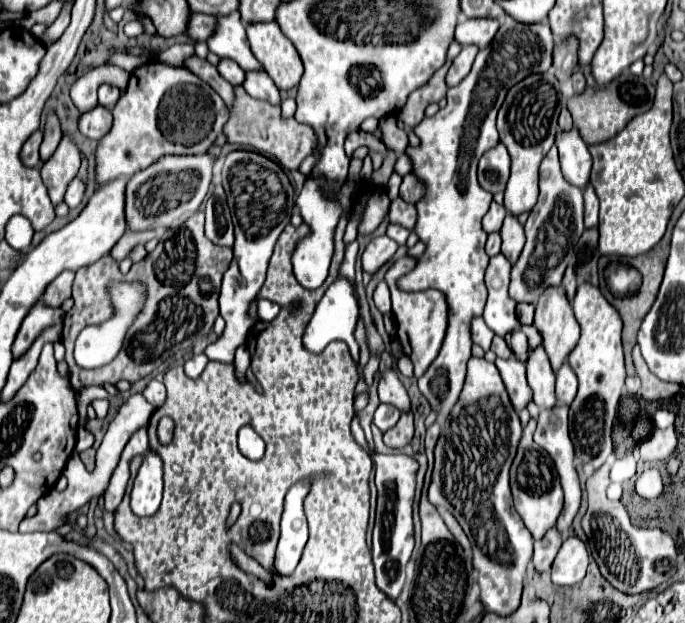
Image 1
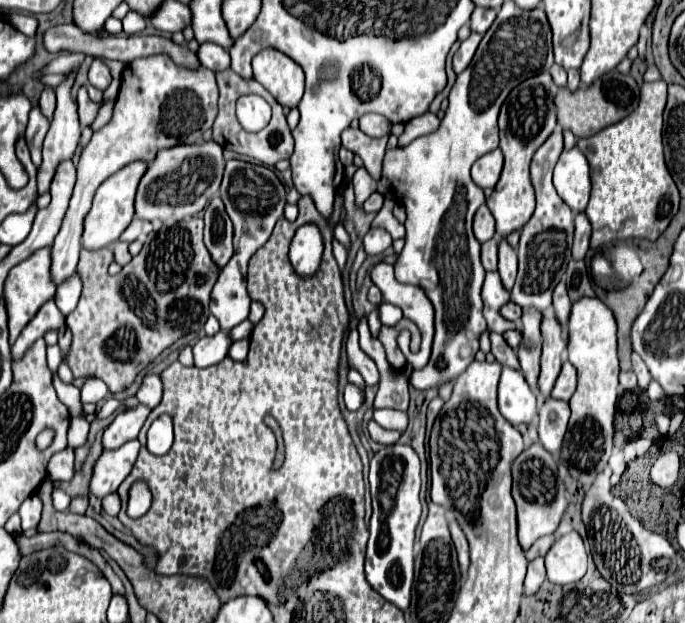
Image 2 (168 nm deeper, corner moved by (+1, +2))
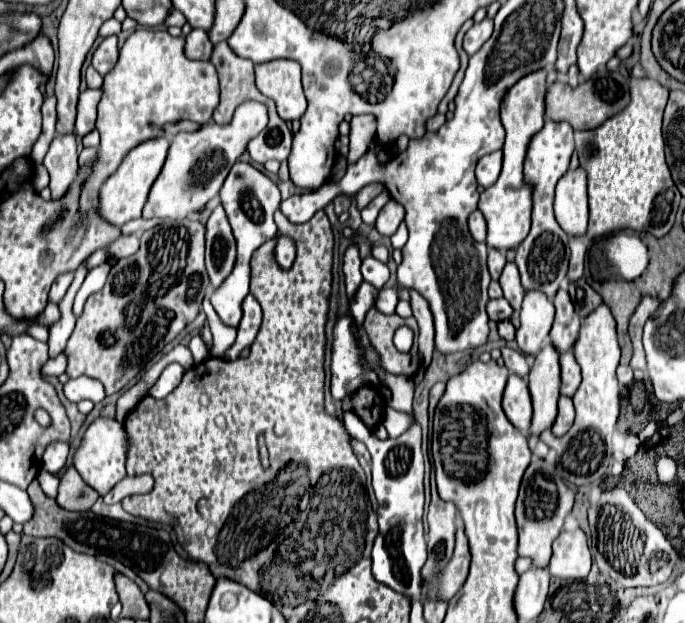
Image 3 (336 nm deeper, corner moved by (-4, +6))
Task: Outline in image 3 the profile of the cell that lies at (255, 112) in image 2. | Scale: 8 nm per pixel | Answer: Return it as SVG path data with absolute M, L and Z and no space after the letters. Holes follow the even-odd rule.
M246 100L234 112L232 124L218 126L206 124L196 132L178 132L172 138L164 168L148 194L142 210L144 218L184 218L192 212L202 210L214 196L218 196L232 164L246 150L250 138L260 134L268 124L268 108L256 100Z

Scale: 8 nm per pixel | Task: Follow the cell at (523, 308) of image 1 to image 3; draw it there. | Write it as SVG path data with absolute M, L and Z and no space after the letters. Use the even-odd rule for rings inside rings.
M498 298L498 300L490 300L488 302L488 316L494 322L502 322L502 320L510 320L514 314L514 308L508 304L508 300Z

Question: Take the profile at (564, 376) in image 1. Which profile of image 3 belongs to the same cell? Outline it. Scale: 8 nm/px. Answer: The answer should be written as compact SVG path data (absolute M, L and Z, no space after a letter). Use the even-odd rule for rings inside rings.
M570 350L560 356L560 368L562 368L562 388L560 388L560 394L574 396L576 388L580 386L582 377L580 366L576 364L574 354Z

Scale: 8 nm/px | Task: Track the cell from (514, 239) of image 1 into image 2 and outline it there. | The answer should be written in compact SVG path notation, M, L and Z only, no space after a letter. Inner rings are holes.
M507 240L499 242L499 276L503 286L511 290L517 276L517 256L515 250L507 244Z

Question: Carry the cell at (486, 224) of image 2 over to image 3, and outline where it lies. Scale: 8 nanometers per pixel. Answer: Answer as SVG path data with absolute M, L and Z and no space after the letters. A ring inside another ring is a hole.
M480 210L470 214L468 226L470 226L470 234L472 234L472 238L476 242L484 242L486 240L486 224L484 224L484 214Z

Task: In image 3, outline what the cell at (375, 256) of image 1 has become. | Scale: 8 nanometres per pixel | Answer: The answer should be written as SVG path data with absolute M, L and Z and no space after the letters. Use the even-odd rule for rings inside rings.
M390 198L388 204L380 210L380 216L376 220L376 230L382 236L392 236L402 220L404 220L404 208L396 200Z

